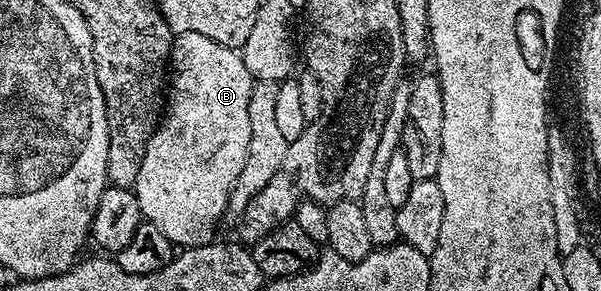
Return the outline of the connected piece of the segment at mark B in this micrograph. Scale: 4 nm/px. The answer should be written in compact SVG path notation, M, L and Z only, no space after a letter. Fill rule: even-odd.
M181 33L175 35L171 44L171 58L169 60L169 94L165 99L165 110L159 121L159 128L153 133L149 145L145 149L145 161L141 161L141 173L137 173L137 181L134 185L134 193L137 201L141 205L141 213L146 222L157 225L165 237L175 244L176 248L186 249L189 247L200 247L212 242L216 238L215 226L219 223L219 218L227 211L227 202L231 199L231 191L236 190L239 174L245 165L245 157L249 153L249 141L251 140L251 126L249 125L249 97L253 86L253 78L243 64L243 56L234 47L226 47L201 33Z

